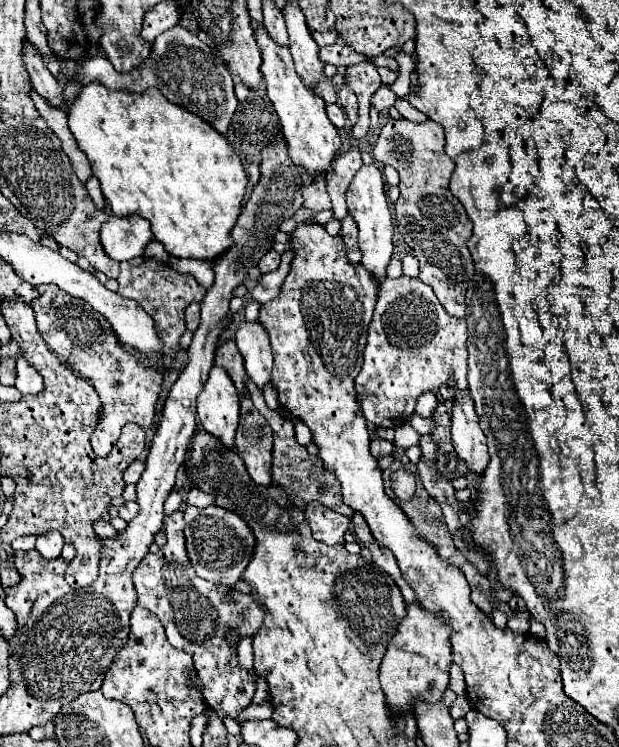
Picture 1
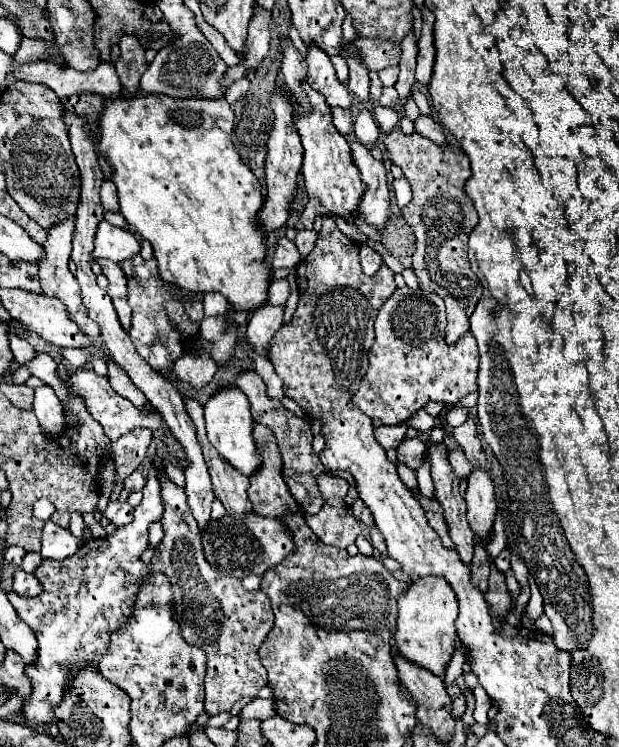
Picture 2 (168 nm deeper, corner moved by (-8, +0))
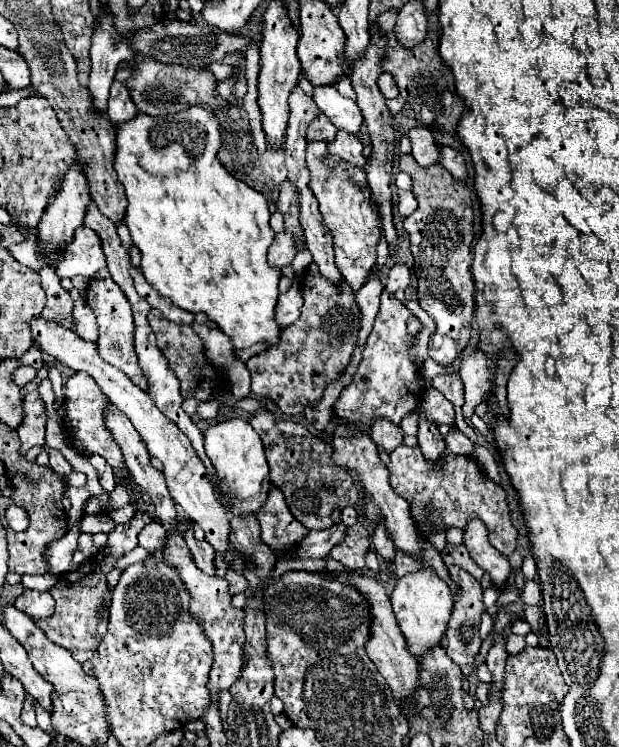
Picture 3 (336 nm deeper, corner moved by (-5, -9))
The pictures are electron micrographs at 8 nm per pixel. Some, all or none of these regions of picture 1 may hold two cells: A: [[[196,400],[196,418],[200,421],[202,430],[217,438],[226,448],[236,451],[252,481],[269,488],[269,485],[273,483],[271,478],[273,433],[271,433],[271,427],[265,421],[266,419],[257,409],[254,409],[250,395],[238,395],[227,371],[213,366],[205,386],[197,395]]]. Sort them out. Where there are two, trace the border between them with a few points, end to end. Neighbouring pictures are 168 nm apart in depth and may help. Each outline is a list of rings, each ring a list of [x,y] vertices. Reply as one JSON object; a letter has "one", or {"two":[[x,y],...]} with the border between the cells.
{"A":{"two":[[240,396],[239,419],[233,440],[236,450]]}}

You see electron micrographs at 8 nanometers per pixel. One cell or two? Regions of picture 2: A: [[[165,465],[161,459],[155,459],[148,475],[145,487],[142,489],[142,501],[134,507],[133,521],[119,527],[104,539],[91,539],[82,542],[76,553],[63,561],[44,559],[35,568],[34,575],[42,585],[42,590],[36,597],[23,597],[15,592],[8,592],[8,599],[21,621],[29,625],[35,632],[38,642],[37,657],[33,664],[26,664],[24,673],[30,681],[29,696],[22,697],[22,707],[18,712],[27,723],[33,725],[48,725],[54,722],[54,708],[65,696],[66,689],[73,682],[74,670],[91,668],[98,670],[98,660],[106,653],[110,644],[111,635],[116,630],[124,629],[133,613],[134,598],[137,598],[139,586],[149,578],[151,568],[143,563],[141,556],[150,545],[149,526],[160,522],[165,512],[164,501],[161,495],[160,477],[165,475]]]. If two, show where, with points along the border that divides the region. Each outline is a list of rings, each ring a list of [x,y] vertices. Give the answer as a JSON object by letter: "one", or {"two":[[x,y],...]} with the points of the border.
{"A":"one"}

